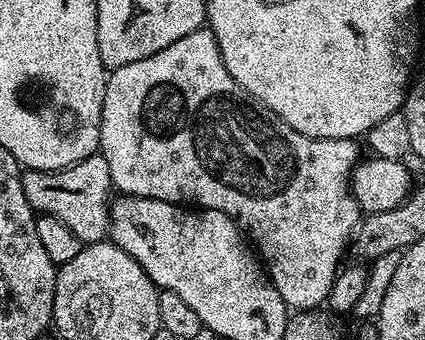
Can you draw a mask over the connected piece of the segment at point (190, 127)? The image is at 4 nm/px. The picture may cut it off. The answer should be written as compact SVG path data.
M204 27L189 31L189 35L177 39L177 43L169 43L169 47L157 51L157 55L149 55L149 59L137 59L137 63L125 63L125 67L110 70L101 107L98 152L105 159L105 163L109 163L112 186L120 194L161 199L180 207L212 209L229 215L229 219L233 219L242 229L254 252L261 258L267 276L271 278L288 310L315 311L318 310L315 309L318 305L322 306L326 302L335 277L344 264L343 252L346 249L348 252L361 220L361 210L355 202L355 196L351 194L351 173L361 160L359 145L360 142L355 139L321 139L301 135L301 131L293 131L293 127L286 125L273 111L265 108L257 98L249 95L249 91L245 91L245 87L241 87L241 83L237 83L237 79L233 79L233 75L229 75L213 31L210 27Z

